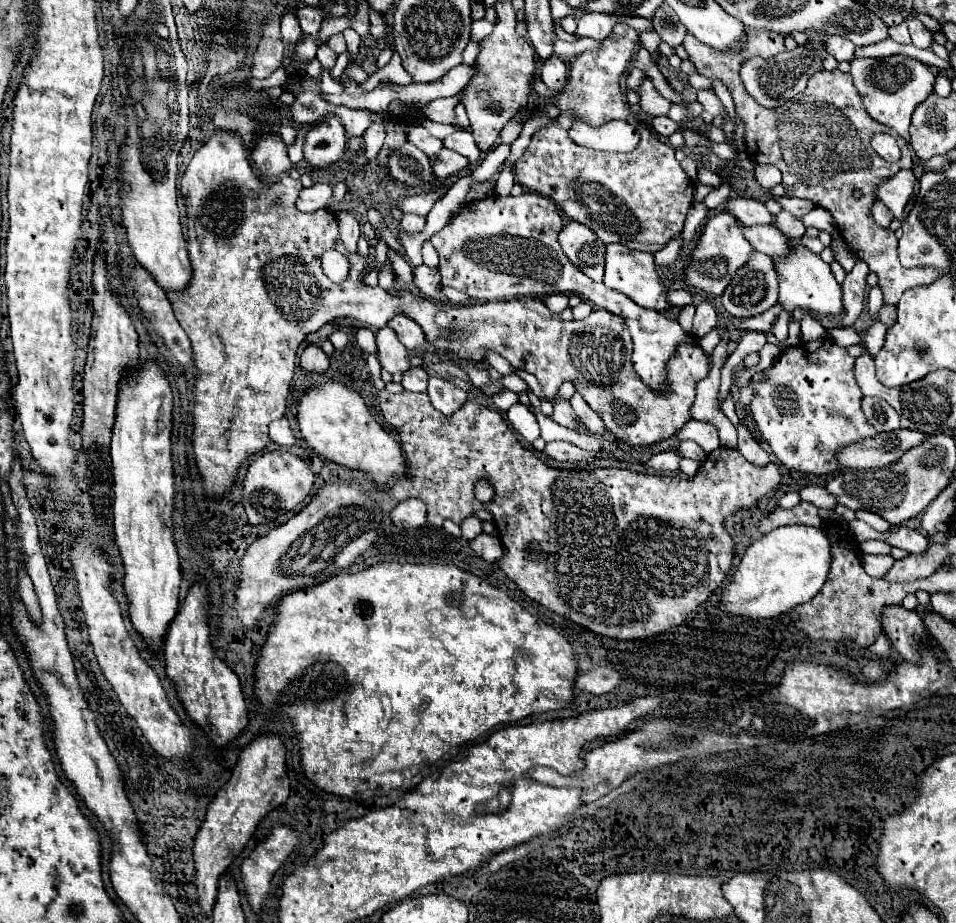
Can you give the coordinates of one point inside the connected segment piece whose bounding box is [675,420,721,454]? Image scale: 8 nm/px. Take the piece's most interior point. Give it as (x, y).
(704, 433)

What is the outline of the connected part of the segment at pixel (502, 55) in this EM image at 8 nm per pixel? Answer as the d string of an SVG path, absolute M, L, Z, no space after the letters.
M497 2L495 4L499 22L491 36L481 40L481 52L477 56L477 74L465 86L463 92L463 106L467 108L467 118L471 122L471 132L479 150L489 152L497 140L501 128L521 110L527 106L527 96L533 84L535 72L535 50L533 46L515 32L517 12L511 2Z

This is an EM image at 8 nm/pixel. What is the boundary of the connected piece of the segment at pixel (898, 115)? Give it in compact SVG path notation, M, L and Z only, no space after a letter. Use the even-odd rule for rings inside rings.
M895 54L887 58L853 58L851 60L851 76L855 82L855 88L859 90L865 110L871 114L873 120L891 126L899 132L901 138L909 142L909 122L915 106L927 100L927 96L933 92L935 84L935 72L909 56Z

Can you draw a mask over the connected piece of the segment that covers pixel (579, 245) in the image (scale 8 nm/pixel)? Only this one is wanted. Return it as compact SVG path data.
M571 220L559 232L559 242L573 266L583 270L583 274L587 274L593 282L603 280L605 244L595 238L593 230Z

